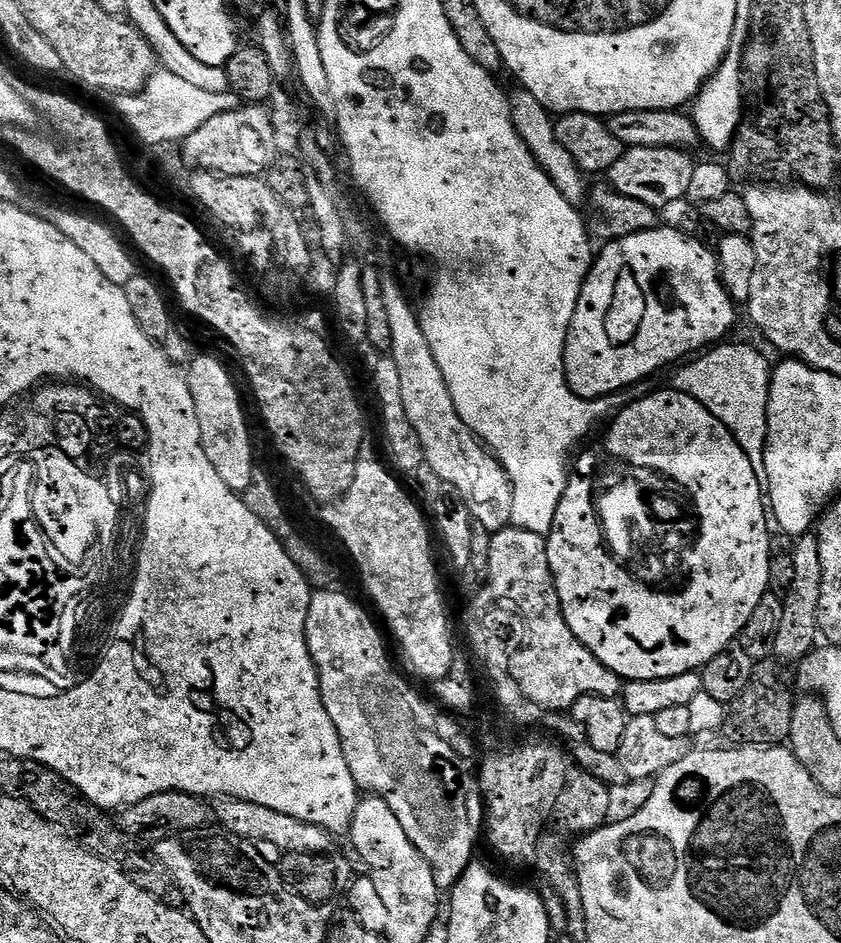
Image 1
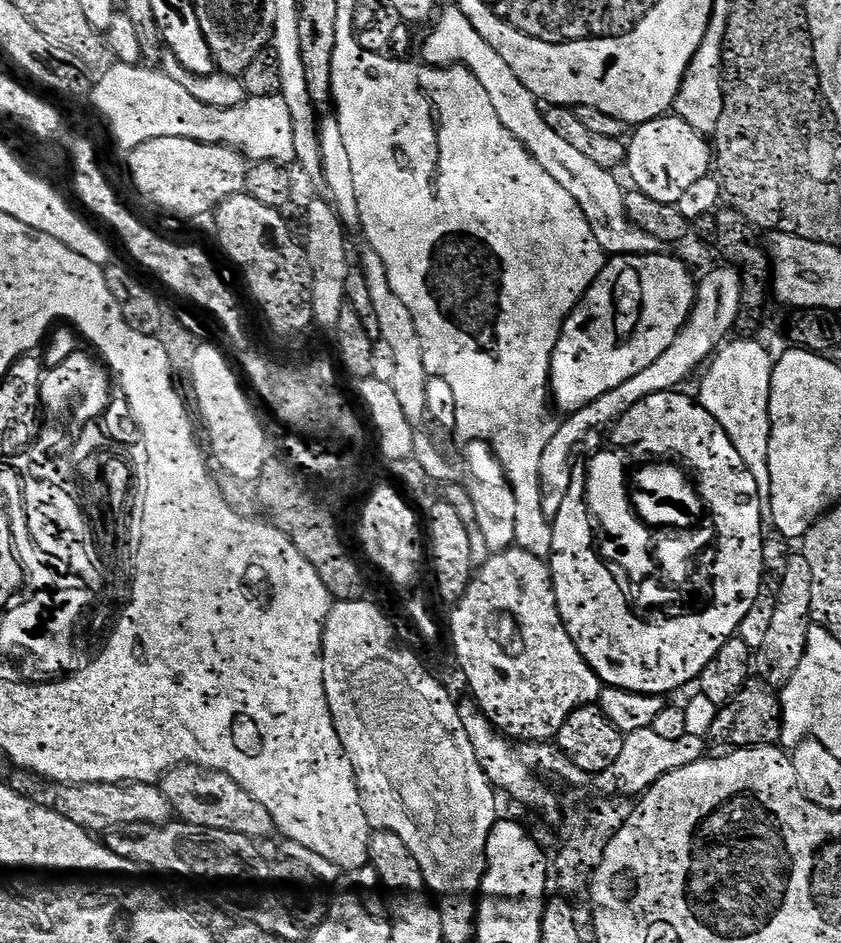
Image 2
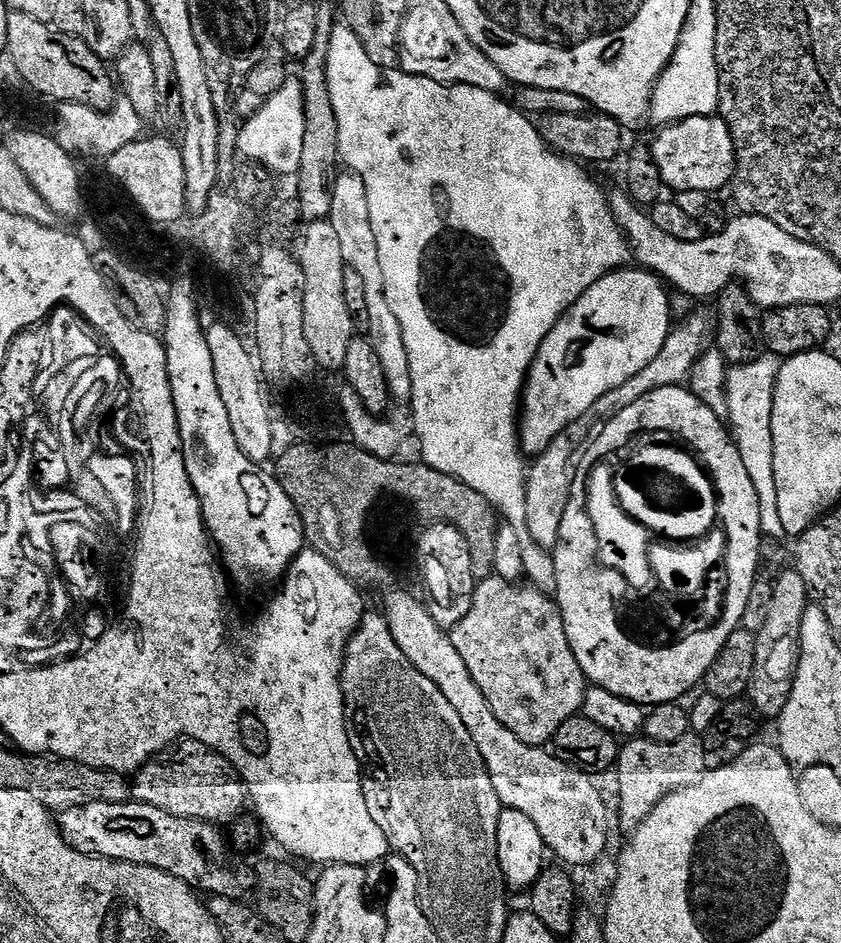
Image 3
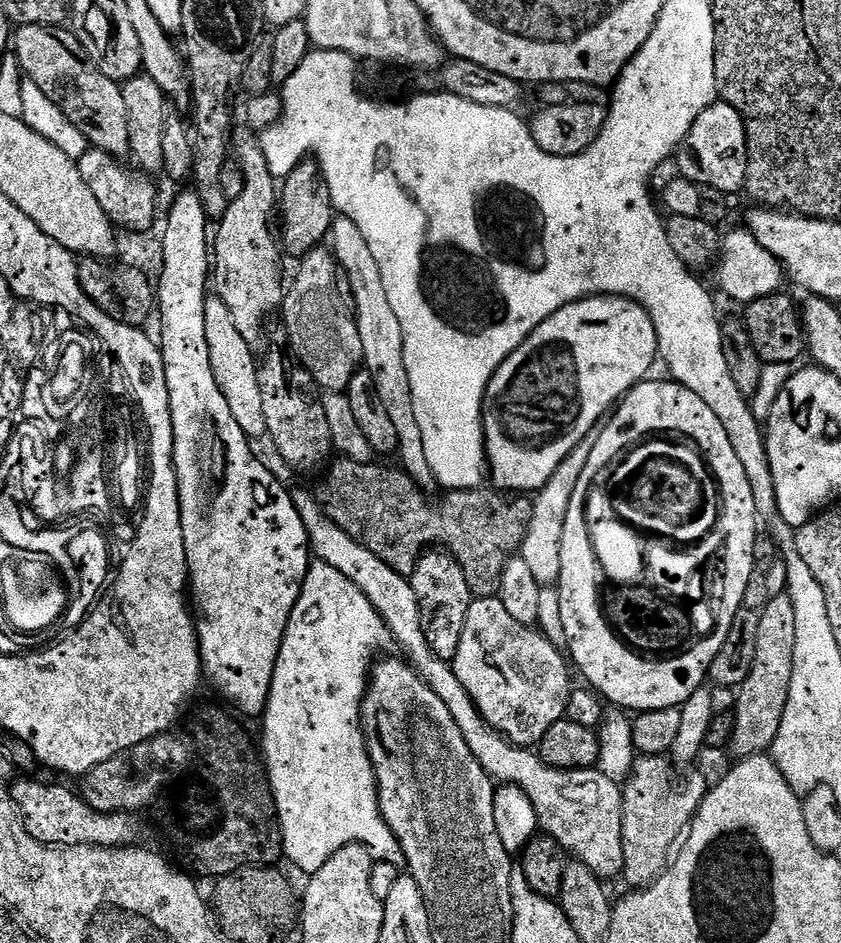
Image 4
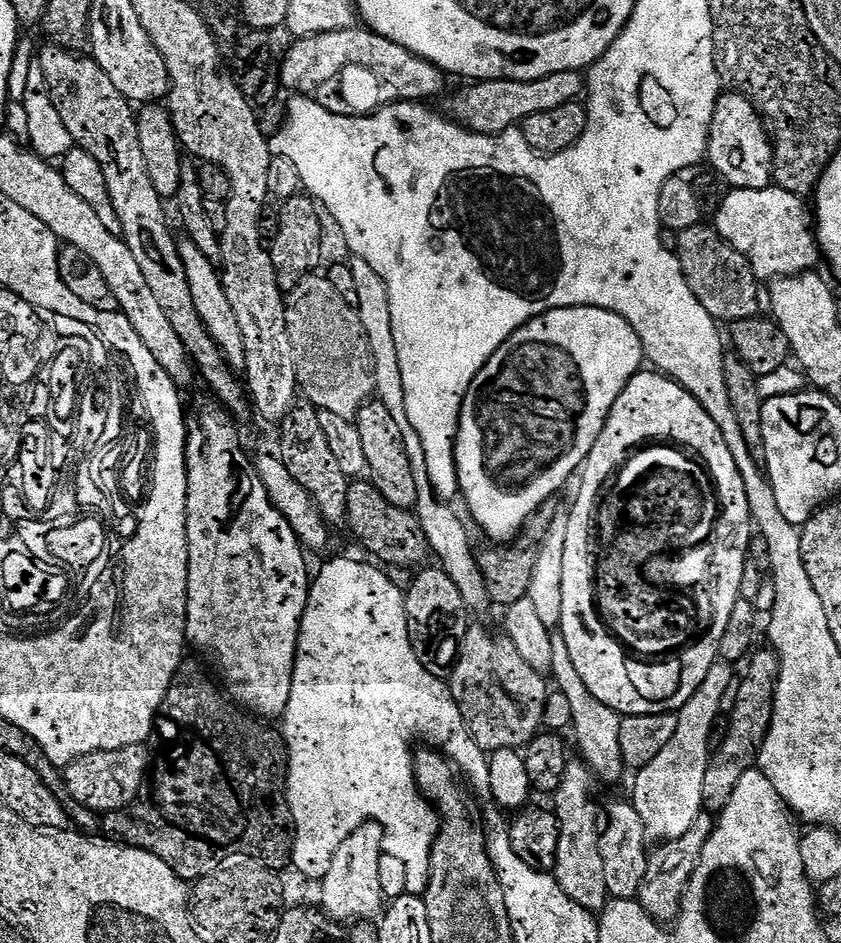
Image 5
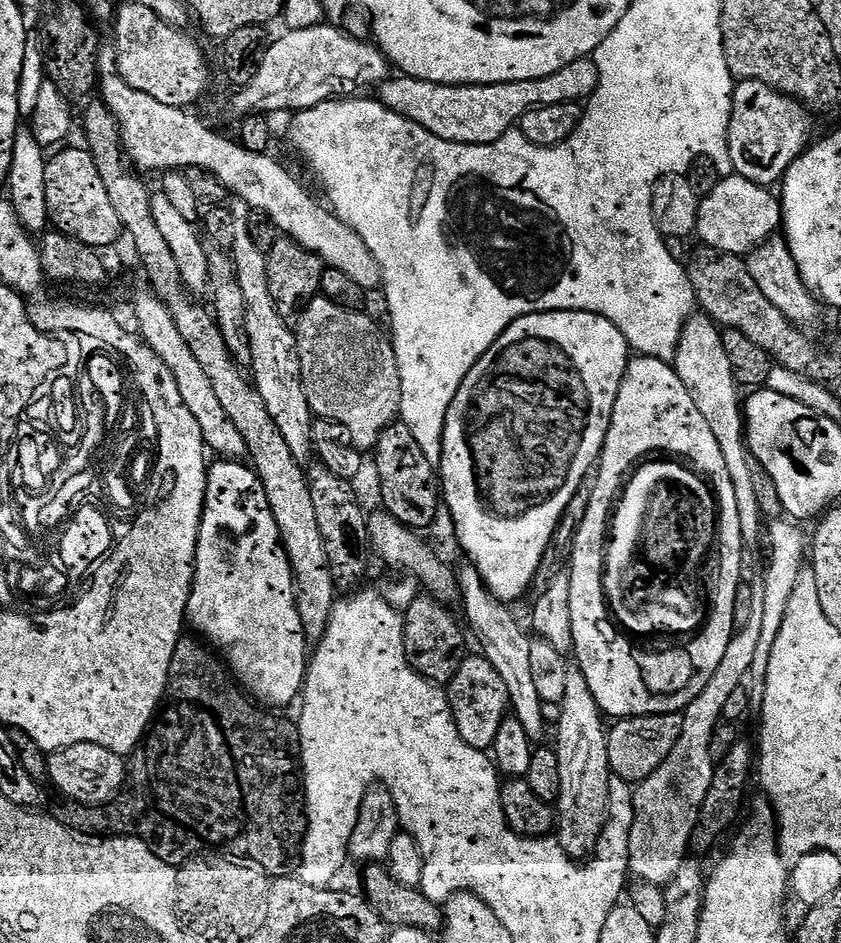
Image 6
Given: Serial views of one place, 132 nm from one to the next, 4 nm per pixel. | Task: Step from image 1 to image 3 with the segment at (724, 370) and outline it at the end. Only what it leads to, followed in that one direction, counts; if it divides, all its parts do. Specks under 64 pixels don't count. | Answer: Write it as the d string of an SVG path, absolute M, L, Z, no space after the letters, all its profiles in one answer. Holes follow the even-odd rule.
M761 354L757 360L751 360L748 364L731 365L724 378L724 390L728 403L726 424L731 431L733 442L738 446L738 454L742 454L742 463L746 466L746 474L750 474L750 482L754 482L754 491L758 494L760 531L764 536L769 536L775 540L785 539L782 518L778 518L778 482L774 482L774 438L772 437L774 390L778 382L781 363L781 357Z

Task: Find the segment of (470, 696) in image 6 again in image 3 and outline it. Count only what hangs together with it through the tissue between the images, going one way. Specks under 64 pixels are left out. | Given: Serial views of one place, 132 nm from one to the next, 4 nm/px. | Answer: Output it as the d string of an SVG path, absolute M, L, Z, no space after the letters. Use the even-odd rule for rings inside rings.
M495 574L487 576L477 583L470 614L451 629L450 635L470 672L470 678L482 690L498 722L522 742L547 745L558 726L583 709L586 677L566 638L560 605L549 593L540 592L524 582L504 580Z

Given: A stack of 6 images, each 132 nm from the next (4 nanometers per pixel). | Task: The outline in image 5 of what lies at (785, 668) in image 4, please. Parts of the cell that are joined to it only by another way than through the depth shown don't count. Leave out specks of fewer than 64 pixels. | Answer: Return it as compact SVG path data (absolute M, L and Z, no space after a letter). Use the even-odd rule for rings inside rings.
M757 647L743 665L744 676L739 677L738 699L734 702L734 710L727 713L726 742L714 749L708 762L706 779L702 785L702 798L705 809L709 813L712 811L712 814L720 813L726 802L730 802L730 794L734 794L738 778L742 778L744 772L753 771L757 767L766 734L772 725L780 659L771 647L763 647Z

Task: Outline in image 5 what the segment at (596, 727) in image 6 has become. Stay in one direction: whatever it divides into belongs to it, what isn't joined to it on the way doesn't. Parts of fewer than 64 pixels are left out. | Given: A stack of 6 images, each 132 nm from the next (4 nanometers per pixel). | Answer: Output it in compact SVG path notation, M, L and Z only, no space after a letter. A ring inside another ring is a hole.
M580 758L571 759L563 774L562 782L553 793L552 810L559 823L557 860L553 876L570 899L584 909L603 911L610 899L606 886L606 868L602 859L602 816L598 814L592 796L596 779L591 769Z

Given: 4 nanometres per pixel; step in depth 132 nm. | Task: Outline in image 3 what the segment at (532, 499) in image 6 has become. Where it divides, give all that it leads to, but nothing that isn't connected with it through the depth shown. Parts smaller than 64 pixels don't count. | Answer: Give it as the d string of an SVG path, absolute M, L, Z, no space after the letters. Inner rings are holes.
M625 266L616 269L614 272L608 272L598 282L594 282L594 286L590 286L590 290L583 292L581 296L573 302L571 308L561 316L559 322L550 330L550 334L546 334L546 338L541 342L540 349L536 357L533 358L530 371L525 379L522 389L522 403L518 408L518 435L520 438L520 447L529 457L535 458L540 453L545 452L550 446L550 442L554 438L558 438L558 434L562 434L562 430L566 430L566 426L570 426L570 422L574 422L578 418L582 418L582 414L586 414L586 410L590 410L590 406L594 406L594 402L598 402L598 398L602 398L602 394L610 394L610 390L614 390L614 386L622 386L622 382L634 378L634 374L638 374L638 370L644 369L647 364L654 362L654 358L662 350L662 346L666 342L669 332L674 327L674 319L672 320L672 304L668 301L669 289L663 280L654 272L649 272L639 266Z

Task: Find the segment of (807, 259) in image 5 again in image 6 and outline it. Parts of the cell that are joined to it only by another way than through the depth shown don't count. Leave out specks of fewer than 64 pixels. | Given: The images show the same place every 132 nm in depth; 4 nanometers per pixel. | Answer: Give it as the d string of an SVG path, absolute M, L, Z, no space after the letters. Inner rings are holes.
M735 174L717 179L717 181L708 193L703 193L694 233L695 239L700 239L699 243L705 248L722 250L726 254L734 254L741 258L747 257L748 253L757 248L759 244L777 235L781 227L782 213L777 193L771 187L755 184Z

